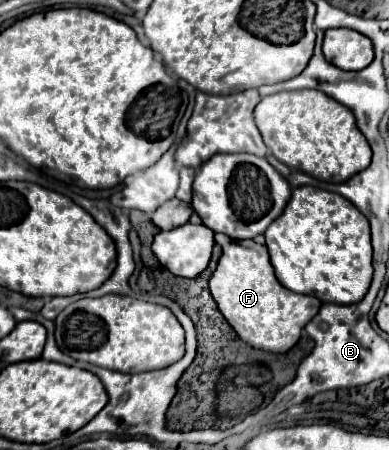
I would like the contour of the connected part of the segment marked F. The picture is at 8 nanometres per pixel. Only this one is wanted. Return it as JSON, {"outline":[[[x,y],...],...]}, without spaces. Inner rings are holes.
{"outline":[[[215,233],[215,241],[223,247],[223,255],[209,279],[209,289],[219,311],[247,345],[271,353],[287,353],[299,341],[303,327],[319,311],[321,301],[285,289],[275,277],[265,245],[253,239],[229,239],[221,233]]]}

